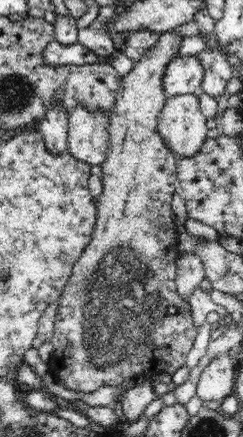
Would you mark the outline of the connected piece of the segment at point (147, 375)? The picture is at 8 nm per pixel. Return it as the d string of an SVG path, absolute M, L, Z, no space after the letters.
M168 30L166 33L160 35L159 40L143 55L139 61L134 64L134 68L129 71L126 75L121 78L119 89L117 90L116 100L114 108L111 111L109 127L107 131L110 135L109 149L106 153L105 161L100 165L103 173L102 179L102 194L98 197L96 202L97 217L93 233L91 233L91 239L89 243L85 245L82 255L79 255L77 263L73 265L71 275L65 287L60 295L57 308L57 315L54 323L54 333L52 335L52 344L54 347L53 355L57 355L59 359L63 359L63 367L57 369L57 381L62 384L68 390L74 392L93 393L97 391L99 387L113 387L121 384L123 380L123 373L119 373L119 369L123 367L133 367L127 377L131 377L131 380L136 380L142 376L145 380L153 379L153 376L161 373L169 374L173 376L179 368L186 364L186 357L189 351L192 349L194 341L196 339L198 328L194 325L194 319L190 311L190 303L188 303L187 297L182 297L178 291L176 291L176 263L180 256L180 249L178 248L178 234L176 218L174 217L174 211L172 208L173 196L176 193L175 183L177 182L177 155L173 153L163 141L161 134L158 130L158 117L160 111L163 109L165 102L167 101L168 95L165 93L162 77L165 75L167 64L177 55L182 47L184 39L182 35L176 34L173 30Z

